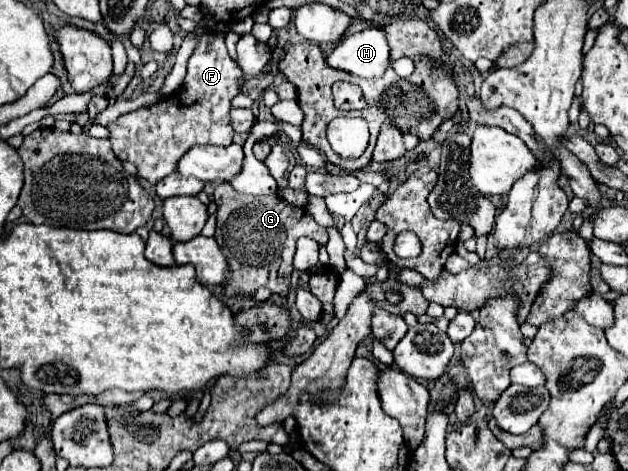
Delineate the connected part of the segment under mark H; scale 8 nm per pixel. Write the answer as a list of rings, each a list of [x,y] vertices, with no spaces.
[[[365,29],[343,37],[325,55],[325,63],[357,77],[381,77],[391,65],[383,29]]]

